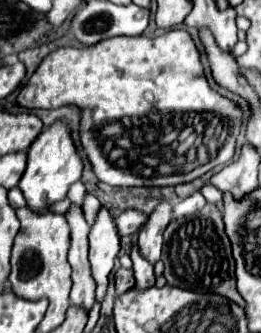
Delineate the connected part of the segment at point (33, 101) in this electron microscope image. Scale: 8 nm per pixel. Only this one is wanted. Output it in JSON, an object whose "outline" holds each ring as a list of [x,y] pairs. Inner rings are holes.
{"outline":[[[170,29],[164,35],[158,37],[114,37],[106,39],[102,43],[96,43],[92,47],[60,47],[44,57],[36,73],[30,77],[26,87],[18,95],[18,103],[28,109],[58,109],[62,105],[78,105],[82,107],[82,123],[80,123],[80,141],[82,147],[92,163],[94,175],[108,185],[122,185],[122,187],[152,187],[152,185],[180,185],[194,181],[202,175],[206,175],[212,169],[222,169],[234,161],[236,147],[238,147],[238,135],[240,135],[240,125],[244,123],[244,111],[234,99],[228,99],[214,91],[204,75],[204,67],[200,61],[200,53],[192,41],[192,35],[186,29]]]}

